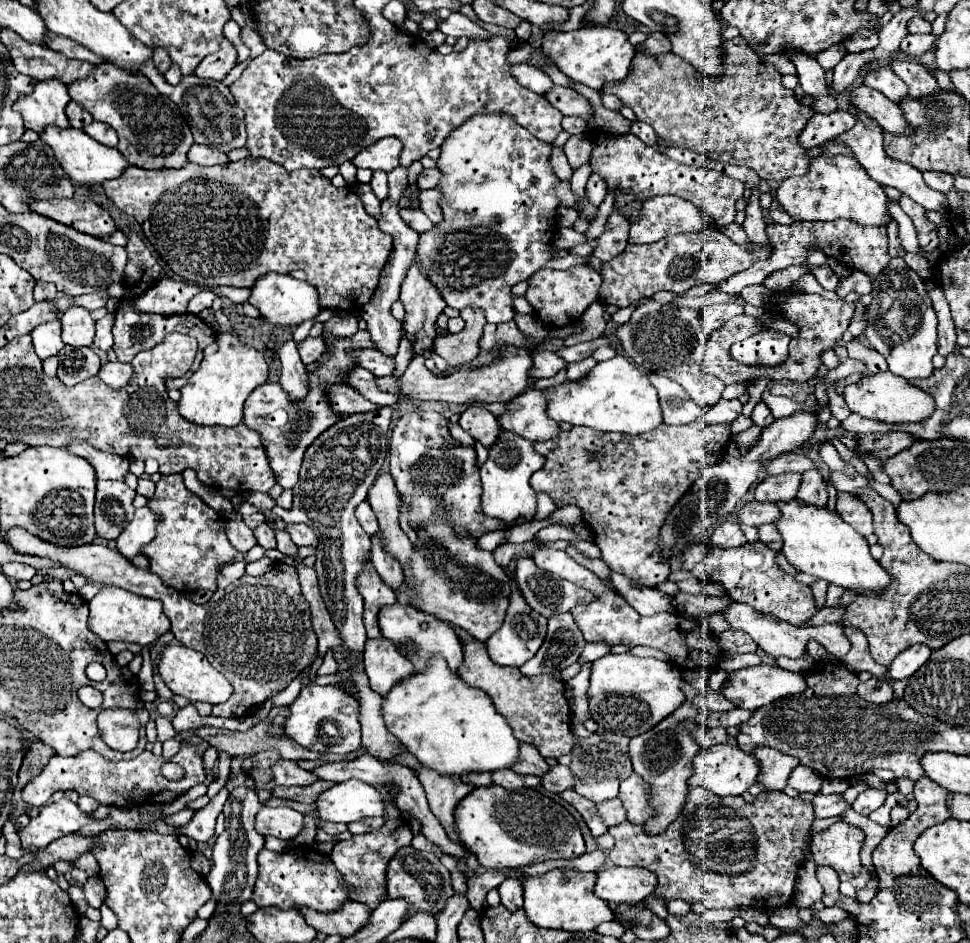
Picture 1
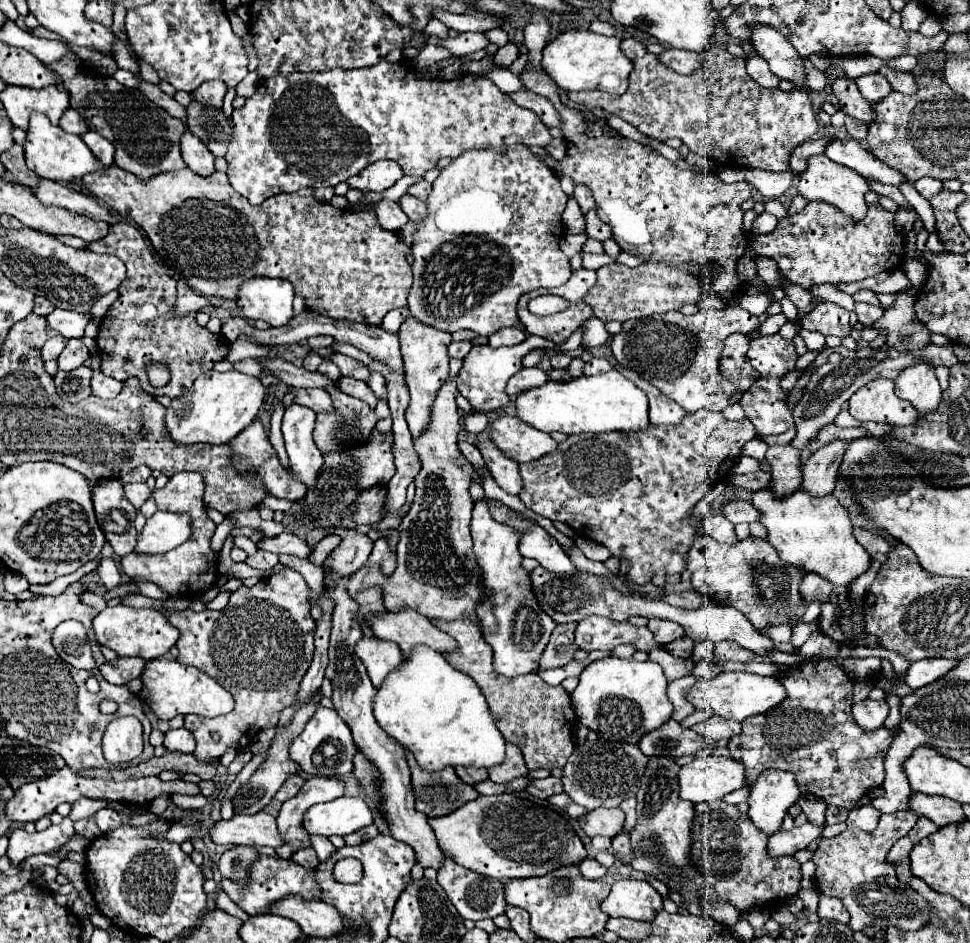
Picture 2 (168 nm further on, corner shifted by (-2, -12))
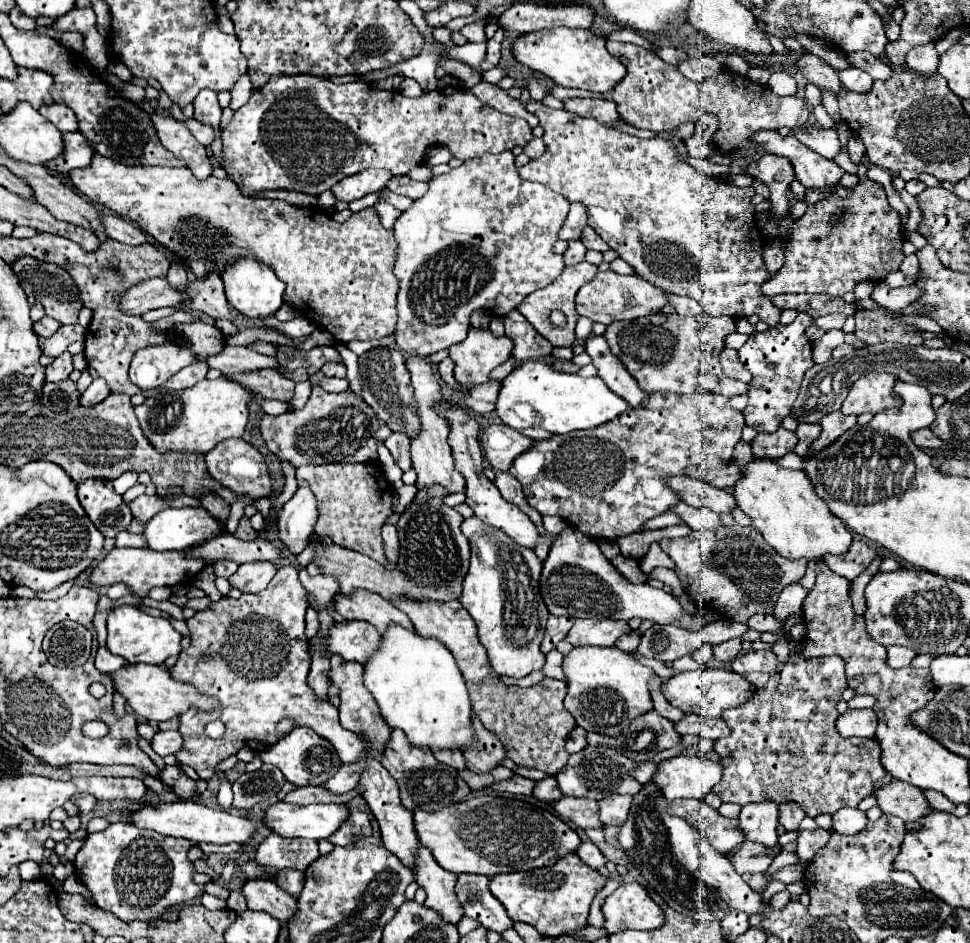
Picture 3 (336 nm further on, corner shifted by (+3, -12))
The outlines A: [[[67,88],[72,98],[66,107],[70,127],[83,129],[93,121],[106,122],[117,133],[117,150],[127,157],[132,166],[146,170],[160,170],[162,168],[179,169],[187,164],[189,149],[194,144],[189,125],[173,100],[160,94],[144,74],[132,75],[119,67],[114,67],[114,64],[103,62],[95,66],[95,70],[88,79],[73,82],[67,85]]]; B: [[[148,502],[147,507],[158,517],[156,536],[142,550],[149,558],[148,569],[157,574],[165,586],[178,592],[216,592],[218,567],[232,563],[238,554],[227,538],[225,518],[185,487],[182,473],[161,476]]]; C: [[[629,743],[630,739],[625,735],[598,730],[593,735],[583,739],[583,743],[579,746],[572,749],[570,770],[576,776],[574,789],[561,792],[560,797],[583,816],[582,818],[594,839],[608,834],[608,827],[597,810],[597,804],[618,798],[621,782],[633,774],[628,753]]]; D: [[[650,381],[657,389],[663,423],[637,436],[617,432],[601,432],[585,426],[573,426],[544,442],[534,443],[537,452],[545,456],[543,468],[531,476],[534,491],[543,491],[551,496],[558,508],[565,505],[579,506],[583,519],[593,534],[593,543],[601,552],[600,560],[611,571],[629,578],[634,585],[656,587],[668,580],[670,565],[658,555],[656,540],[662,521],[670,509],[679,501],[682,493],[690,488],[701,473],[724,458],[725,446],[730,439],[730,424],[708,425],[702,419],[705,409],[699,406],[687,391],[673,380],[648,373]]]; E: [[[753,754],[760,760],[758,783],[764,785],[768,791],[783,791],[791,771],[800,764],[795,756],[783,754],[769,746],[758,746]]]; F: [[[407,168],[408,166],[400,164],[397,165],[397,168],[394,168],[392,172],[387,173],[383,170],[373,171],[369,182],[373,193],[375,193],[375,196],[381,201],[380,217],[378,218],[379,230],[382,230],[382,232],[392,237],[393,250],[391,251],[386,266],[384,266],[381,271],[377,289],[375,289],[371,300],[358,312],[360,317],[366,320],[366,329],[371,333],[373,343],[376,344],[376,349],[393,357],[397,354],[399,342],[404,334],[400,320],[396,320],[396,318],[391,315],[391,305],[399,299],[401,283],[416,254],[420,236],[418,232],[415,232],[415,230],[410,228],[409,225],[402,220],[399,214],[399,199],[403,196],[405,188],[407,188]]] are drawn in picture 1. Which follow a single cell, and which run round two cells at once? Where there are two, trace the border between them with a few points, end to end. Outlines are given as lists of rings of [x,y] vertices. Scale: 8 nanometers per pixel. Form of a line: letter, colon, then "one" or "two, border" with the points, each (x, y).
A: two, border (72, 98), (83, 108), (94, 120)
B: one
C: two, border (574, 788), (578, 793), (596, 805)
D: two, border (701, 418), (686, 424), (663, 423)
E: one
F: two, border (388, 173), (388, 192), (382, 202)

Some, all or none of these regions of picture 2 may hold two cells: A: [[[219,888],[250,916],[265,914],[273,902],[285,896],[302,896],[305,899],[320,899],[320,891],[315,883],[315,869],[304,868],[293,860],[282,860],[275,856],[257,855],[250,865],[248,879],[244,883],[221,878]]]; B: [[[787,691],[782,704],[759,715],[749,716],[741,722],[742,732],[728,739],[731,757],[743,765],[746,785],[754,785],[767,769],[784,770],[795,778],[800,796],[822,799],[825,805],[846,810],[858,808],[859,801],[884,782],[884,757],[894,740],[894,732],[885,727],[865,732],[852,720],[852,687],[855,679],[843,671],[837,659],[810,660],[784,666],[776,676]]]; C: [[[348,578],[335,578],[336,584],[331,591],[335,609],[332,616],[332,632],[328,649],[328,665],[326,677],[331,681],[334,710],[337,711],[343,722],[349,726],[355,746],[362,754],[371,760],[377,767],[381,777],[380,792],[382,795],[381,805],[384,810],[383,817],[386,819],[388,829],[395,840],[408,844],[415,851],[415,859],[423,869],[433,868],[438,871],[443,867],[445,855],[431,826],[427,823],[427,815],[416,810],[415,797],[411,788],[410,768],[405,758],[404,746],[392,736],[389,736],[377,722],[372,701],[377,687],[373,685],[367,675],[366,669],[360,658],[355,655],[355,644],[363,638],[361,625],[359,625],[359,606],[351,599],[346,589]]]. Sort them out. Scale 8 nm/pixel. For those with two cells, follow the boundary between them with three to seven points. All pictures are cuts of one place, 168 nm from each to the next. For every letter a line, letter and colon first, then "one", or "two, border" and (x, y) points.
A: one
B: one
C: one

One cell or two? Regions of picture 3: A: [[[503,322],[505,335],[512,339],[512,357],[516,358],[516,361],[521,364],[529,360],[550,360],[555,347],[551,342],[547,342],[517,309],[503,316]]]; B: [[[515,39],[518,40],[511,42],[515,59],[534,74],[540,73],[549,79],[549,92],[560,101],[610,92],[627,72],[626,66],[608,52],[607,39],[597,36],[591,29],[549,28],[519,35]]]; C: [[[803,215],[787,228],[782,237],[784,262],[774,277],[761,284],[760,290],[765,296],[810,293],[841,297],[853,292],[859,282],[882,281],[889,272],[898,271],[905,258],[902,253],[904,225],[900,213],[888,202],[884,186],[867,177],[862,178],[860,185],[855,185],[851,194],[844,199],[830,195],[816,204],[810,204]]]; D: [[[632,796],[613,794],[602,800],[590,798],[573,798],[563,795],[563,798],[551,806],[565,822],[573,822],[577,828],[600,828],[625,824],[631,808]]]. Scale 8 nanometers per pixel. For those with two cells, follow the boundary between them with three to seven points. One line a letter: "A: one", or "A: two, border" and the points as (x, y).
A: one
B: two, border (551, 84), (570, 88), (590, 89), (595, 94)
C: one
D: two, border (598, 801), (598, 817), (607, 825)

